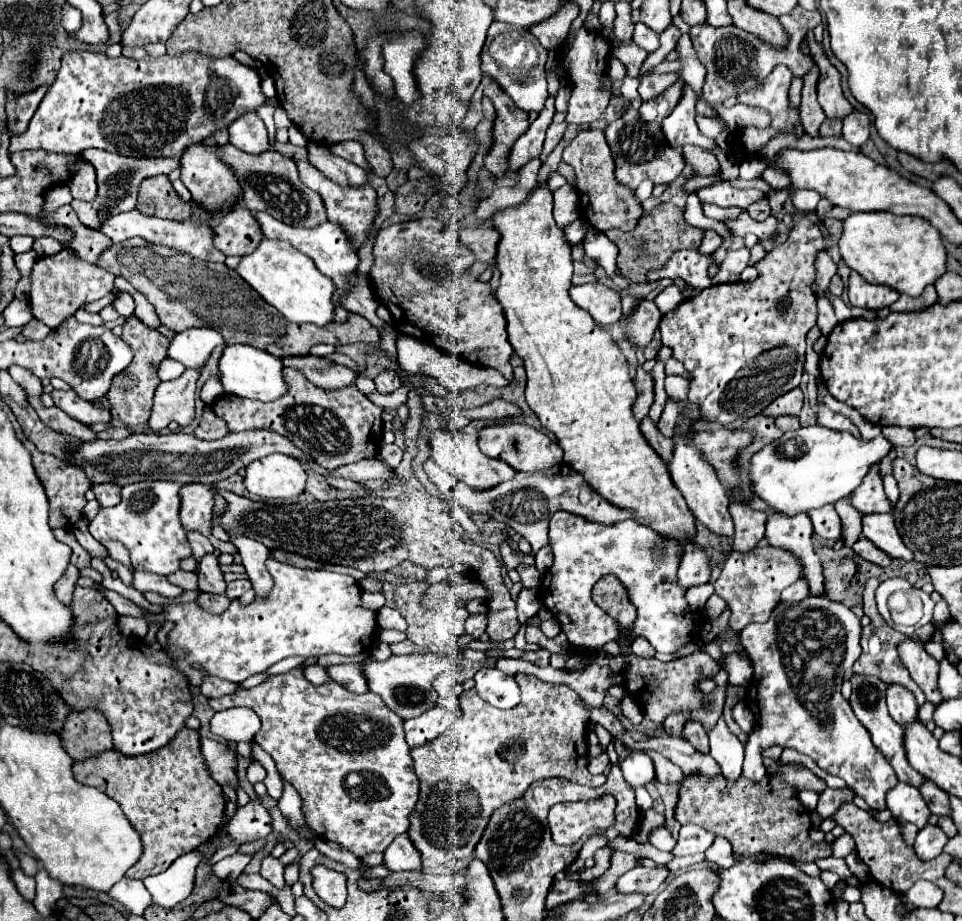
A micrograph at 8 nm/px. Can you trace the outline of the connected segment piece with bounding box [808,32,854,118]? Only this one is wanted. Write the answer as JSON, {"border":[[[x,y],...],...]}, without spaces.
{"border":[[[808,34],[808,44],[812,52],[812,60],[820,68],[820,78],[818,78],[818,102],[822,110],[826,112],[828,118],[844,118],[848,116],[854,108],[842,94],[842,84],[840,84],[840,72],[828,62],[824,56],[822,46],[814,40],[814,34]]]}

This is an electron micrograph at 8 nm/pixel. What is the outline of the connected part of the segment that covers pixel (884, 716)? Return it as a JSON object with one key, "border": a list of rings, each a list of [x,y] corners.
{"border":[[[854,674],[850,678],[852,682],[852,696],[850,696],[850,704],[852,704],[852,710],[856,714],[856,718],[864,724],[864,728],[870,732],[872,736],[872,742],[874,746],[886,756],[886,760],[892,764],[896,776],[900,782],[906,782],[914,788],[922,786],[924,782],[924,776],[920,776],[908,762],[906,762],[906,752],[904,752],[904,746],[902,746],[902,734],[904,734],[904,728],[900,724],[896,724],[890,714],[888,714],[888,706],[886,706],[886,684],[876,678],[876,676],[860,676],[860,674]]]}

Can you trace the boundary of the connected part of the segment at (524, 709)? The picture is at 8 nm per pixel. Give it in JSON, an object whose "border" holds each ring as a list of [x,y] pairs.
{"border":[[[436,606],[436,608],[432,608],[430,611],[424,610],[424,612],[428,612],[428,614],[430,614],[430,620],[434,622],[436,632],[440,632],[440,634],[436,634],[440,640],[436,642],[434,650],[432,650],[432,648],[426,649],[434,654],[444,654],[448,660],[452,660],[452,668],[446,668],[442,674],[438,674],[438,676],[436,676],[432,681],[433,688],[438,694],[438,700],[436,700],[436,704],[434,704],[434,706],[442,706],[443,708],[446,708],[448,712],[452,712],[452,716],[454,716],[454,718],[452,718],[452,724],[450,724],[450,726],[448,726],[448,730],[446,730],[446,732],[442,732],[434,742],[428,742],[426,746],[414,746],[414,748],[412,748],[414,770],[416,770],[416,776],[420,778],[420,798],[418,798],[418,802],[416,802],[414,814],[410,814],[410,830],[408,830],[408,838],[412,840],[412,844],[416,846],[416,850],[422,854],[422,866],[424,866],[424,868],[434,868],[434,866],[442,866],[442,864],[446,864],[446,862],[450,862],[450,860],[468,860],[468,858],[472,858],[472,856],[474,856],[474,848],[476,848],[478,840],[482,838],[482,830],[486,828],[486,822],[490,820],[490,814],[492,814],[496,808],[500,808],[502,804],[506,804],[506,800],[520,798],[532,782],[542,780],[542,778],[548,778],[548,776],[562,776],[562,778],[566,778],[566,780],[570,780],[570,782],[578,782],[578,784],[582,784],[582,786],[602,786],[602,784],[606,782],[606,776],[604,776],[604,774],[600,774],[600,776],[592,776],[592,774],[588,772],[588,742],[586,742],[588,712],[586,712],[586,708],[580,704],[580,696],[578,696],[572,688],[568,688],[566,684],[548,684],[548,682],[542,682],[542,680],[538,680],[538,678],[534,678],[534,676],[528,676],[528,674],[516,674],[516,680],[520,680],[522,702],[520,702],[516,708],[512,708],[512,710],[498,710],[498,708],[494,708],[494,706],[486,704],[486,702],[476,694],[476,690],[464,690],[463,682],[466,677],[462,677],[464,676],[462,674],[462,669],[465,669],[464,672],[468,670],[470,675],[473,671],[474,675],[476,670],[478,671],[484,666],[494,666],[497,658],[488,658],[484,662],[471,662],[463,657],[462,652],[467,649],[468,646],[460,648],[454,640],[456,639],[456,626],[465,625],[466,619],[469,616],[466,608],[463,606],[462,608],[456,608],[455,610],[450,611],[450,608],[440,608],[439,606]]]}

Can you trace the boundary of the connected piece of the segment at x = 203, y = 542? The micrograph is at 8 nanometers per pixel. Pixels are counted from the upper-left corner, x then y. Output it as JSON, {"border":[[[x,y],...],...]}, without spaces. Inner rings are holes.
{"border":[[[188,532],[188,540],[190,540],[190,544],[192,544],[192,550],[194,550],[194,558],[196,558],[196,574],[198,574],[198,566],[200,566],[200,560],[202,560],[202,556],[206,556],[206,554],[212,554],[214,552],[214,546],[202,536],[202,534],[192,534],[192,532]]]}

